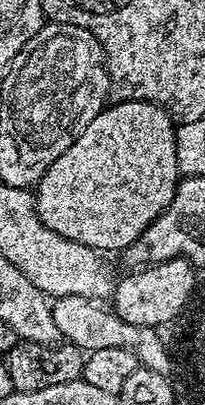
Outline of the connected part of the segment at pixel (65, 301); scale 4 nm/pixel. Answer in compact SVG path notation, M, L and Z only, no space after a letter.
M66 295L52 301L52 314L60 336L67 344L76 345L81 351L88 353L103 351L105 347L130 349L136 354L136 360L143 368L165 375L171 374L172 357L168 354L163 339L159 337L159 332L150 327L126 323L126 319L113 312L107 304L82 295Z

